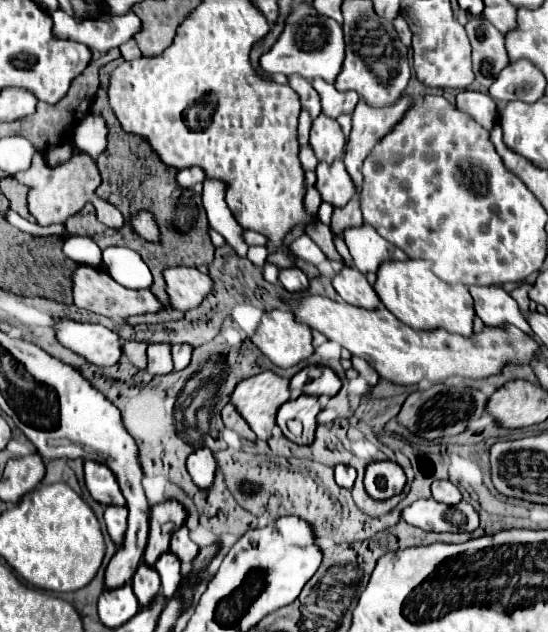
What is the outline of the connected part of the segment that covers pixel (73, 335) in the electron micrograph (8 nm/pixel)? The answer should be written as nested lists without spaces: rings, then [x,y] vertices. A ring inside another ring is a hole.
[[[57,318],[55,338],[59,344],[95,366],[113,366],[121,358],[119,336],[101,324]]]

